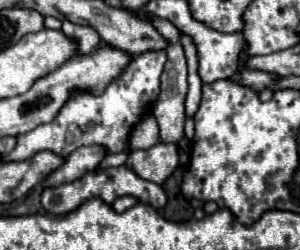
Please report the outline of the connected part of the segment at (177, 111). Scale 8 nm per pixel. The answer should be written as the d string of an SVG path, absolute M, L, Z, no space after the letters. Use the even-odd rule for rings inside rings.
M154 18L152 20L154 28L162 34L162 38L166 38L168 42L168 62L164 66L164 72L162 72L162 92L158 96L158 100L152 104L152 114L158 122L158 128L160 128L160 140L162 142L178 142L182 140L184 136L184 98L186 98L186 92L188 92L188 68L186 68L186 58L184 58L184 50L182 50L182 40L180 40L180 32L168 22L168 20L160 20L160 18Z

